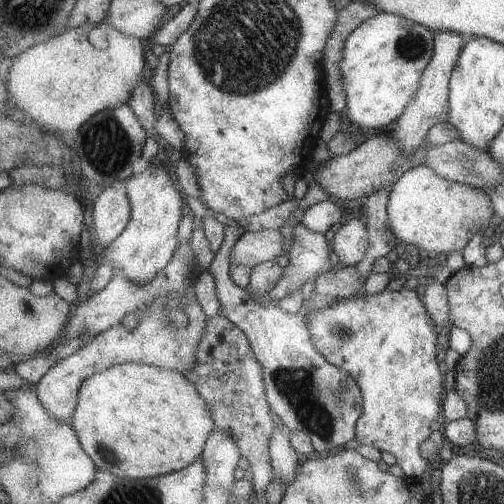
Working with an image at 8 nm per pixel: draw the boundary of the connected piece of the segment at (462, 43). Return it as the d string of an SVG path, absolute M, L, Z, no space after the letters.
M443 30L435 35L436 49L433 60L423 73L421 78L421 86L419 92L413 96L411 104L405 108L405 112L401 114L401 118L388 129L389 136L395 138L401 148L407 152L407 156L415 150L419 150L419 146L423 146L426 142L428 132L436 124L449 121L449 97L450 97L450 82L455 64L461 56L461 50L467 46L468 37L465 34L457 34L451 30Z

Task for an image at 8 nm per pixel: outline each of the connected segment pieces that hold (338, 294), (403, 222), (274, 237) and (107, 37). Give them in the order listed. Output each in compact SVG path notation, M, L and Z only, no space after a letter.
M354 266L333 269L317 277L316 292L332 299L350 298L363 288L367 276Z
M427 165L405 172L393 185L388 202L388 225L397 240L435 254L461 253L473 236L488 228L493 214L488 190L444 179Z
M280 230L245 232L234 243L230 252L231 265L257 267L268 261L283 259L284 237Z
M110 22L86 23L77 27L69 28L59 36L54 37L48 42L30 47L23 53L14 58L14 62L10 67L8 78L6 81L6 90L8 91L8 100L14 105L14 108L30 119L30 122L44 128L53 134L62 134L64 132L79 131L95 114L101 113L108 109L115 109L129 103L132 91L136 83L143 78L143 70L145 70L145 52L148 45L143 44L138 37L127 35L126 33L116 30Z

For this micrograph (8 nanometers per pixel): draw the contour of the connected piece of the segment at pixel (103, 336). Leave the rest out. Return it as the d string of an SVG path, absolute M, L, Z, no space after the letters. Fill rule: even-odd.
M189 281L175 296L161 290L161 294L150 303L145 316L140 318L135 329L117 324L97 335L90 343L84 345L72 356L59 361L43 376L38 385L38 396L41 403L48 408L48 413L61 423L72 425L73 416L78 406L78 395L85 380L97 372L114 365L135 362L150 366L170 369L179 373L189 373L197 367L197 354L204 350L202 339L206 334L209 317L203 314L203 306L197 300L195 286ZM182 310L188 316L187 326L179 328L174 321L174 313Z

